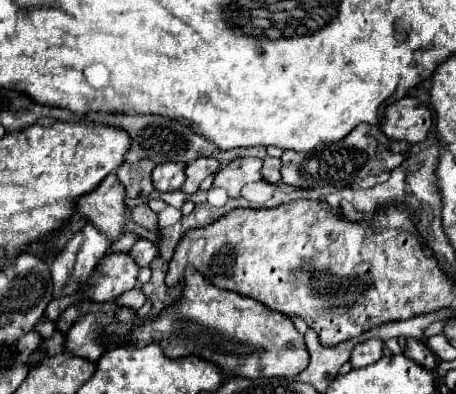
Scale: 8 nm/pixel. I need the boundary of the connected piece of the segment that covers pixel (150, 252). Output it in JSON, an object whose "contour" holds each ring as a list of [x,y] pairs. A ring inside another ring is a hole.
{"contour":[[[138,239],[130,249],[130,257],[136,261],[138,267],[148,267],[156,255],[158,255],[158,249],[148,239]]]}

